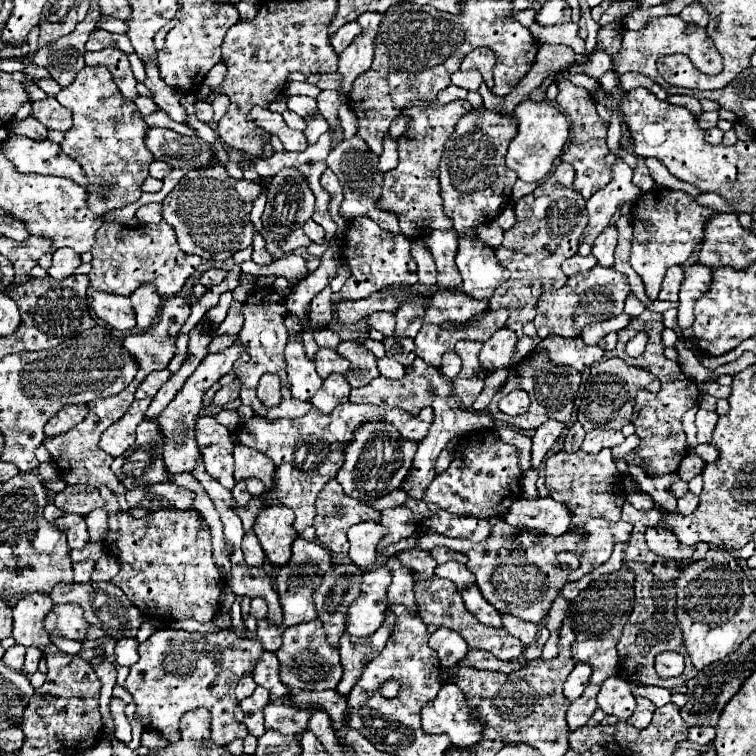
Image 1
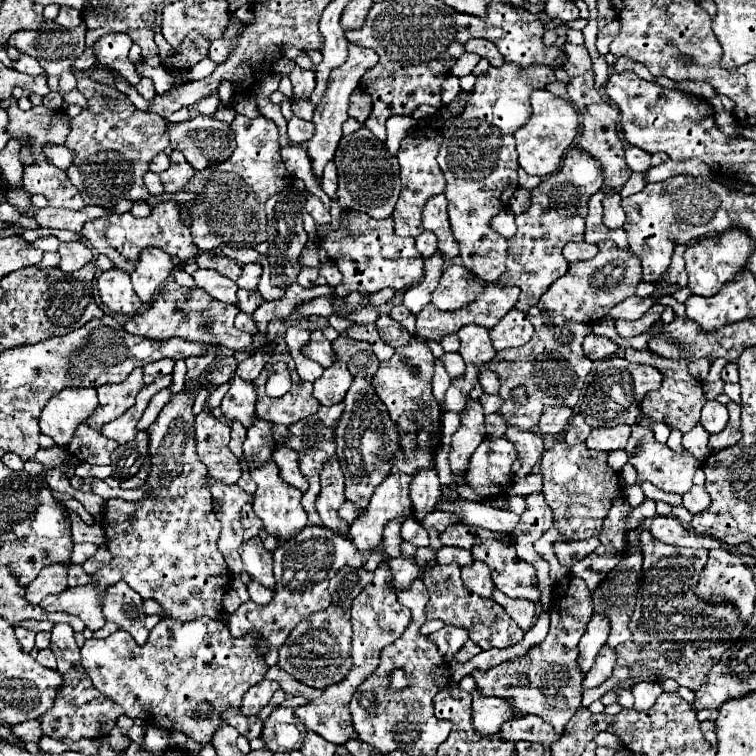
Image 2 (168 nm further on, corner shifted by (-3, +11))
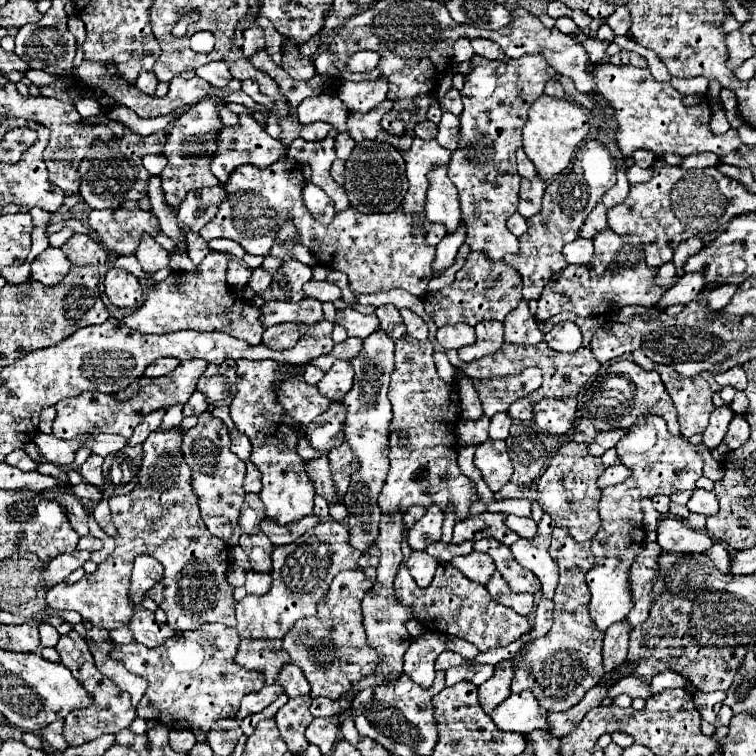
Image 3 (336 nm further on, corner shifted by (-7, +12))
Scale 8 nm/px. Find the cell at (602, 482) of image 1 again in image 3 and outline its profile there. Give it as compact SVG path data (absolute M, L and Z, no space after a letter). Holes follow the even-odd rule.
M568 442L566 446L558 450L548 470L536 482L536 488L538 488L536 502L546 514L552 516L556 526L568 528L574 540L580 540L580 542L592 540L592 536L600 528L600 516L598 516L600 488L596 486L596 480L602 472L604 472L602 460L590 456L586 444Z

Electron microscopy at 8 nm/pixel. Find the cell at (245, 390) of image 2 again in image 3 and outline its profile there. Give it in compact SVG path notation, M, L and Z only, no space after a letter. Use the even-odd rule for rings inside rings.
M240 360L236 372L238 392L230 404L230 416L240 432L244 432L252 442L250 460L262 472L262 492L260 500L266 506L266 516L276 524L290 524L308 516L314 508L314 484L304 470L304 460L296 452L298 438L306 436L306 426L294 422L284 408L278 404L276 384L284 382L288 374L302 374L304 366L296 366L288 372L276 360Z

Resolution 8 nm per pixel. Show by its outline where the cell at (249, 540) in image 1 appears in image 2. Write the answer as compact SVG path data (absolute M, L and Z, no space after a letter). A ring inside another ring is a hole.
M250 503L244 505L244 509L242 509L242 527L244 527L244 539L252 539L252 537L260 535L262 521L254 515Z

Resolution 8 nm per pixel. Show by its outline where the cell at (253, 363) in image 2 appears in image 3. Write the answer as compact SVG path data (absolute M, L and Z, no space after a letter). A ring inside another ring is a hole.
M276 324L272 328L266 328L262 344L268 344L268 348L274 350L292 348L308 332L308 328L308 324Z

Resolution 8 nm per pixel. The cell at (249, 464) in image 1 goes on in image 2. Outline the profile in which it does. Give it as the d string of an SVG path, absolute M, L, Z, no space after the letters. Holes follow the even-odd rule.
M276 447L274 453L272 453L272 461L278 465L280 477L282 477L288 485L300 489L302 493L308 489L308 483L304 481L302 473L300 473L300 469L298 469L298 453L296 453L296 451L292 451L292 449L288 449L288 447Z

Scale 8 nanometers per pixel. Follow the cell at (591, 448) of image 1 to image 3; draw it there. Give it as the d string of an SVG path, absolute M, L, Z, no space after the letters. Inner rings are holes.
M610 430L610 432L598 432L594 442L588 446L592 456L602 456L606 450L614 448L616 442L626 434L628 430Z

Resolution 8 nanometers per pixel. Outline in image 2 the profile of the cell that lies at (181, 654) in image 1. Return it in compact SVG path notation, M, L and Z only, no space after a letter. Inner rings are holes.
M200 617L194 621L178 621L178 619L162 619L152 631L146 641L146 645L136 645L131 635L119 629L105 639L88 639L84 647L80 649L82 653L82 665L88 671L94 687L100 693L106 694L104 697L112 699L114 703L122 705L128 717L138 717L148 725L162 727L168 731L182 731L190 739L198 743L208 743L216 729L224 725L222 713L228 707L240 709L242 695L256 685L258 681L264 679L268 667L264 663L264 657L258 649L258 641L262 639L260 633L246 633L244 637L232 637L228 631L228 625L218 621L218 619L208 619ZM200 701L208 701L214 709L212 717L208 719L192 719L192 711Z

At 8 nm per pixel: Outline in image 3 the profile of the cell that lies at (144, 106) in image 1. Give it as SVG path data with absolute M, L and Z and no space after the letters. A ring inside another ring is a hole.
M142 70L140 76L138 76L138 80L136 80L136 86L138 86L144 94L148 94L148 96L154 94L156 84L158 84L156 74L154 74L154 72L148 72L148 70Z

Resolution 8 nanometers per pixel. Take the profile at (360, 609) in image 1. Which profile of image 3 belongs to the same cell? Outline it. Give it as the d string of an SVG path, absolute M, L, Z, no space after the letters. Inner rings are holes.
M412 552L406 564L408 564L408 568L410 568L412 578L416 580L416 584L420 588L426 588L432 582L432 578L434 578L438 560L432 558L432 556L428 556L426 552Z

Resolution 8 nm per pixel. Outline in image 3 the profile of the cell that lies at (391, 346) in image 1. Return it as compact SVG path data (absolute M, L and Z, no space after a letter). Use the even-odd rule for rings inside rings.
M386 304L386 306L376 308L374 314L380 320L380 328L384 328L384 332L388 332L388 336L392 336L394 340L400 340L406 336L406 328L404 328L398 308L392 308L392 304Z

